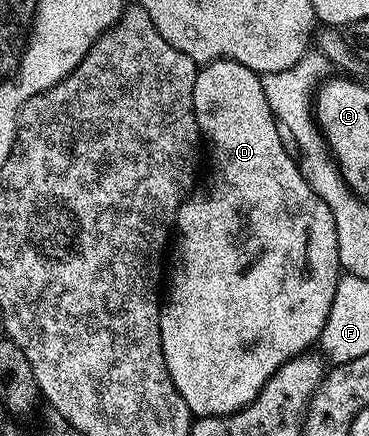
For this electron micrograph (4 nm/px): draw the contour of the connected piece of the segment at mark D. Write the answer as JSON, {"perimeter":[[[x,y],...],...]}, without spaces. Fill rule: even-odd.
{"perimeter":[[[212,59],[210,63],[204,63],[196,70],[195,80],[193,81],[193,113],[195,120],[199,126],[199,133],[204,144],[211,146],[211,172],[207,175],[207,184],[203,188],[192,190],[187,196],[186,201],[179,206],[177,216],[177,235],[179,231],[179,240],[174,240],[173,251],[175,247],[175,272],[171,275],[171,284],[166,284],[165,294],[161,299],[159,309],[159,332],[161,333],[161,353],[165,357],[165,369],[169,373],[169,377],[173,381],[173,385],[177,389],[177,393],[181,393],[181,401],[185,401],[185,405],[189,405],[192,416],[195,417],[214,417],[216,415],[231,415],[235,411],[240,411],[243,407],[248,407],[250,403],[259,395],[259,390],[265,385],[265,381],[269,381],[269,377],[273,377],[273,373],[277,373],[277,369],[281,369],[281,365],[285,365],[293,357],[303,354],[304,351],[310,351],[318,344],[321,333],[325,329],[325,321],[329,317],[329,305],[333,305],[333,293],[337,293],[337,281],[341,274],[339,265],[339,254],[337,253],[337,229],[333,221],[333,213],[329,209],[329,205],[325,205],[325,201],[321,201],[321,197],[317,197],[317,193],[313,193],[313,189],[305,181],[305,177],[301,173],[296,156],[287,152],[287,147],[283,144],[285,140],[284,132],[281,130],[277,117],[273,113],[273,109],[269,109],[269,97],[265,97],[265,89],[260,72],[249,69],[245,65],[241,65],[232,59]]]}

